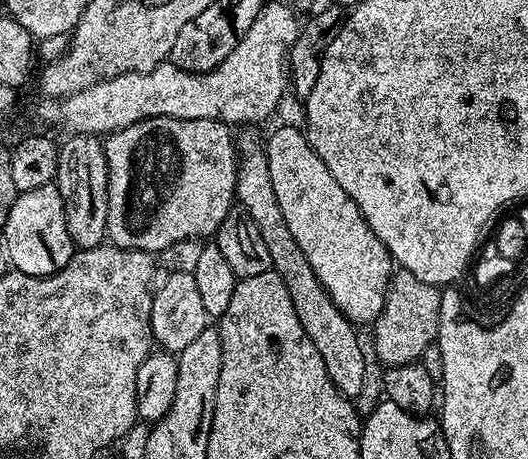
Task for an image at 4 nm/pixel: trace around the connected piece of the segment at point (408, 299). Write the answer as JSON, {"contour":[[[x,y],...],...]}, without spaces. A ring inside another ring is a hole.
{"contour":[[[401,269],[390,276],[390,285],[386,289],[384,309],[373,324],[376,343],[376,355],[386,367],[399,367],[404,363],[421,360],[424,349],[438,337],[440,321],[440,301],[442,291],[420,277]]]}

